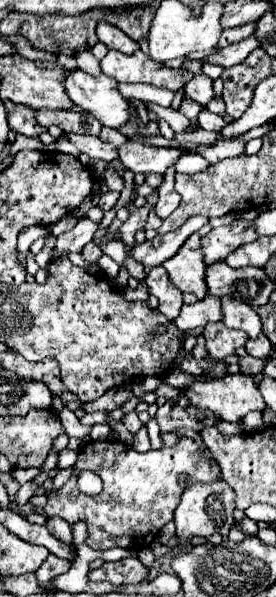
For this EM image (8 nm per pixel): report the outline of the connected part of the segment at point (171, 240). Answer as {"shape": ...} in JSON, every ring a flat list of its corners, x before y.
{"shape":[[193,216,189,218,179,230,169,232,165,236,155,236,153,240,147,240,141,246,135,246,131,250,131,254,135,256,137,262,141,262,143,266,161,266,165,260,169,260,171,256,175,256,179,252,179,248,183,246,183,242,197,230,201,230,205,224,209,222,209,218,205,216]]}

